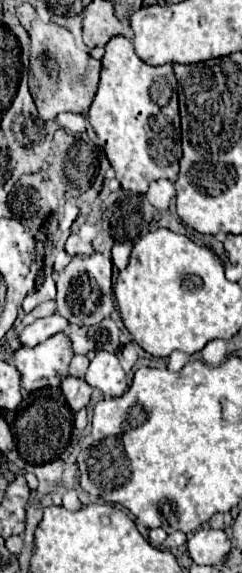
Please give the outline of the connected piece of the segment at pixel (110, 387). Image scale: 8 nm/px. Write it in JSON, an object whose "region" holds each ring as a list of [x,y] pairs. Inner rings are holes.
{"region":[[[97,351],[97,355],[93,357],[93,361],[87,369],[85,381],[91,387],[97,387],[105,395],[111,395],[111,397],[119,397],[127,389],[125,371],[123,371],[119,359],[109,351]]]}

